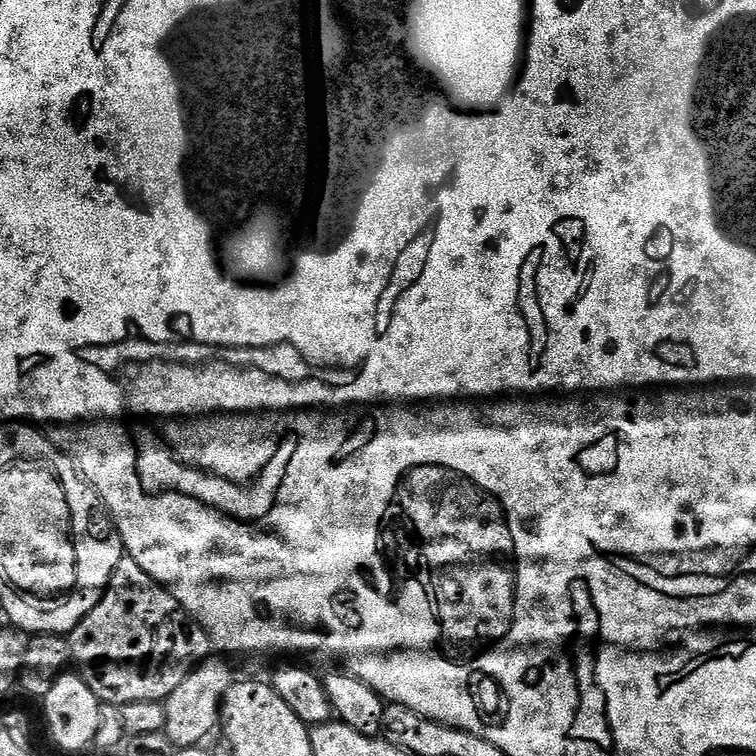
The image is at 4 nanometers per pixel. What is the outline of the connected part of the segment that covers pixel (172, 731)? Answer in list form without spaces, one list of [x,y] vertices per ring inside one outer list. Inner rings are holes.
[[[209,658],[203,664],[197,664],[189,676],[182,678],[182,683],[174,690],[174,694],[162,701],[166,710],[166,726],[163,733],[170,738],[177,750],[203,745],[204,739],[212,731],[217,731],[224,693],[229,692],[234,683],[232,668],[227,662],[229,663],[224,658]]]

